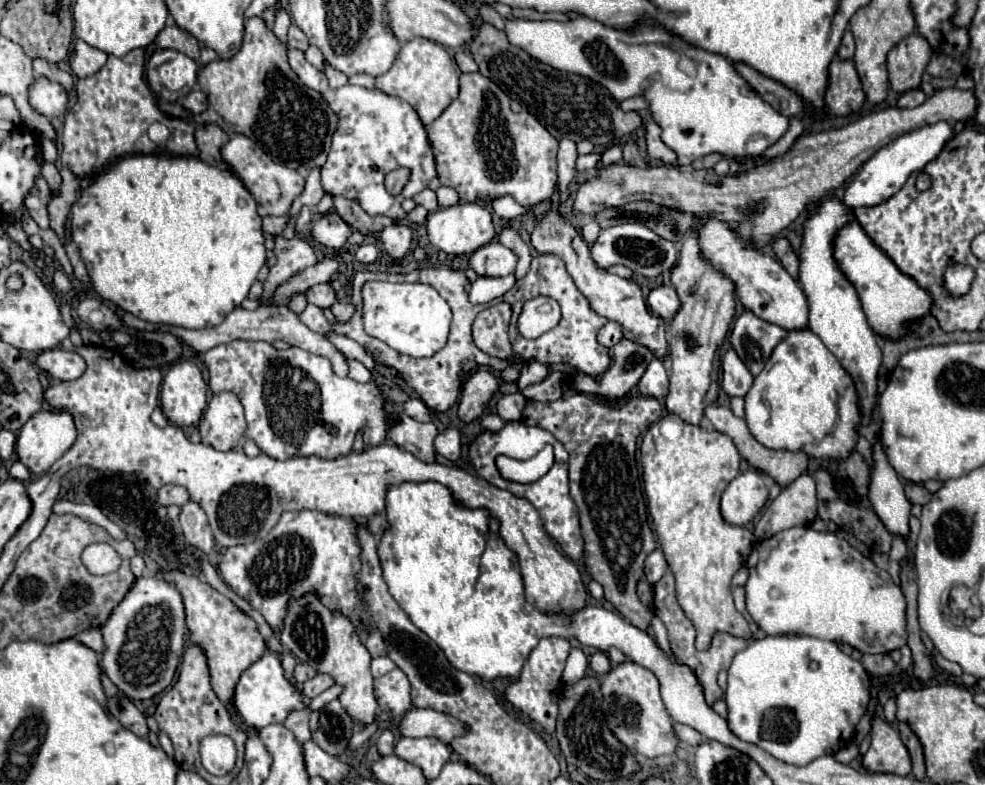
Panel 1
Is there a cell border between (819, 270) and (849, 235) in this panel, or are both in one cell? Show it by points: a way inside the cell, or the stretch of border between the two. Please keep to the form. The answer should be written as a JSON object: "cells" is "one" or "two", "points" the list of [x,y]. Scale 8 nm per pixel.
{"cells":"two","points":[[833,259],[834,239],[836,239],[836,234],[842,228],[844,228],[846,224],[855,221]]}

